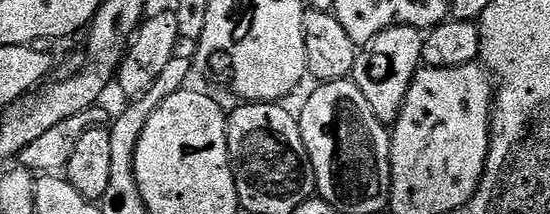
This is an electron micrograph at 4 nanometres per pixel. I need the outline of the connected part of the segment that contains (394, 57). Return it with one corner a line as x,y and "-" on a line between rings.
393,26
372,36
358,51
352,81
364,92
364,100
368,100
372,112
376,112
376,120
383,124
397,122
404,108
410,86
422,66
423,37
423,31
411,26

